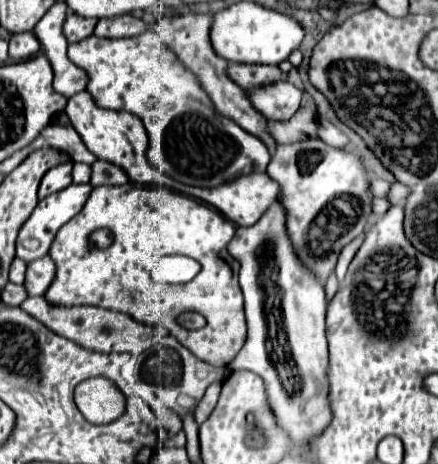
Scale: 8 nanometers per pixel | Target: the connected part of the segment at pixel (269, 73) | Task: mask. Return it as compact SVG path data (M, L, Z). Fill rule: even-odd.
M229 63L227 75L243 89L253 89L257 85L267 85L269 81L285 79L285 73L277 65L249 65L249 63Z

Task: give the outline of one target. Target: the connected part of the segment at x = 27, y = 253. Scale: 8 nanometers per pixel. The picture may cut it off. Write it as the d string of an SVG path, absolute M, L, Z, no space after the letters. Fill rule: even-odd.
M69 185L67 189L61 189L59 193L53 193L51 197L41 199L41 201L37 203L35 211L31 213L29 221L25 221L25 225L23 225L21 231L19 231L19 237L17 237L17 257L21 257L25 263L45 257L45 255L49 253L49 247L51 247L57 231L59 231L71 217L75 217L75 215L83 209L83 205L85 205L91 189L93 189L91 185Z

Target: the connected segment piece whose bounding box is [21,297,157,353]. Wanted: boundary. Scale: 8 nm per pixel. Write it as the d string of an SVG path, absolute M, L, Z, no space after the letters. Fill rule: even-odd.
M27 297L21 307L33 315L37 321L41 321L43 325L47 325L51 331L65 335L67 339L79 343L83 349L89 351L97 351L97 353L133 353L135 347L139 345L139 329L157 329L157 327L149 327L149 325L141 325L137 321L133 321L129 315L117 313L117 311L109 311L109 309L101 309L101 307L93 307L93 305L77 305L77 307L63 307L63 305L53 305L49 303L45 297Z

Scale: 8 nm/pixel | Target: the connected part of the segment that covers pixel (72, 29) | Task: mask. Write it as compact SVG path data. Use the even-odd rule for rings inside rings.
M69 13L65 19L65 25L63 25L63 35L67 37L69 43L81 41L93 33L95 23L97 23L97 19L89 19L89 17L81 17L77 13Z

